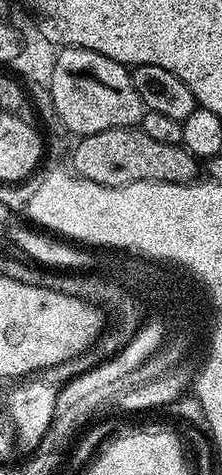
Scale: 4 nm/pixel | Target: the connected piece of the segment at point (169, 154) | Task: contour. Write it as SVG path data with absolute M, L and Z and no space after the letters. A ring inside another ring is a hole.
M141 126L113 128L88 134L77 141L70 156L69 167L75 176L96 182L100 186L128 186L136 182L172 182L189 184L200 176L200 161L181 144L167 146L165 142L155 142L144 134Z

